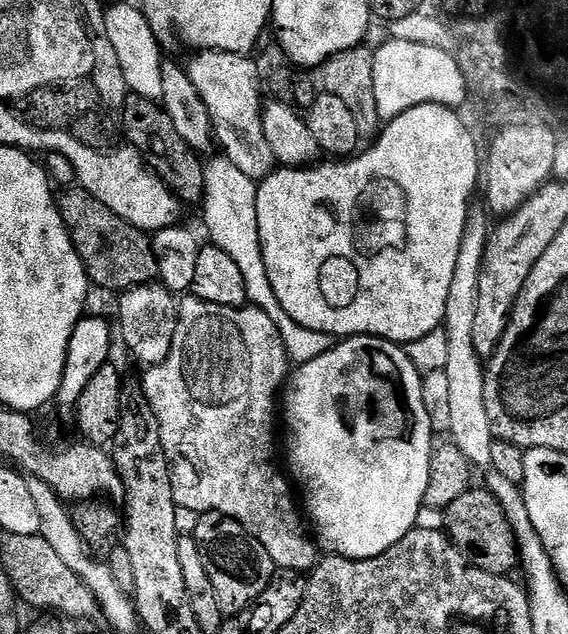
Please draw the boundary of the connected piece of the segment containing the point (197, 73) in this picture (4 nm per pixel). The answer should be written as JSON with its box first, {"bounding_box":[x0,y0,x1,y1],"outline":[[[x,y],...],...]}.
{"bounding_box":[186,49,278,183],"outline":[[[206,49],[192,55],[192,58],[186,61],[186,68],[194,87],[198,87],[198,95],[202,95],[202,103],[206,103],[206,111],[210,111],[215,144],[224,148],[221,149],[223,156],[227,157],[230,163],[234,163],[234,167],[238,167],[242,175],[259,183],[272,174],[278,162],[274,151],[270,149],[270,143],[266,143],[266,131],[262,127],[262,73],[260,77],[255,63],[250,58],[251,56],[242,53],[220,53],[216,49]]]}

